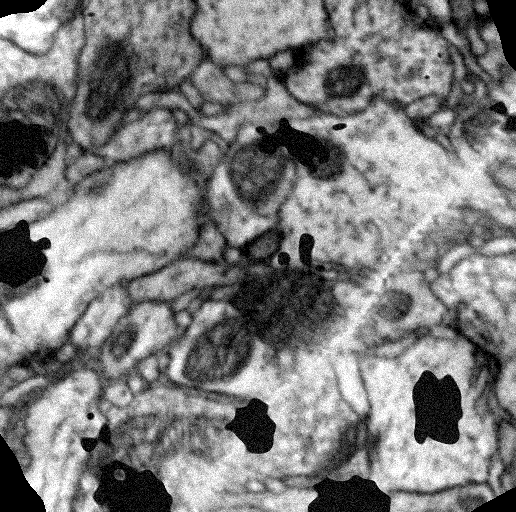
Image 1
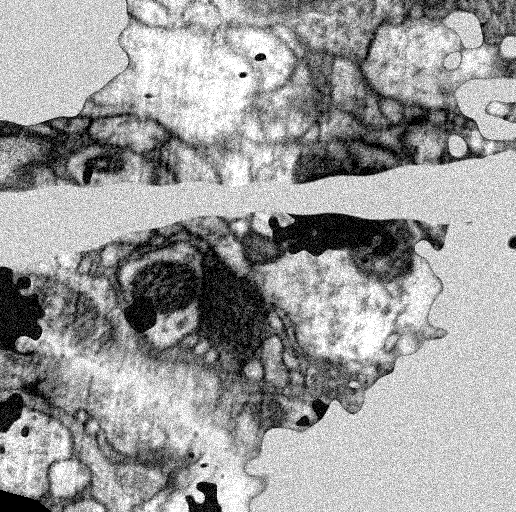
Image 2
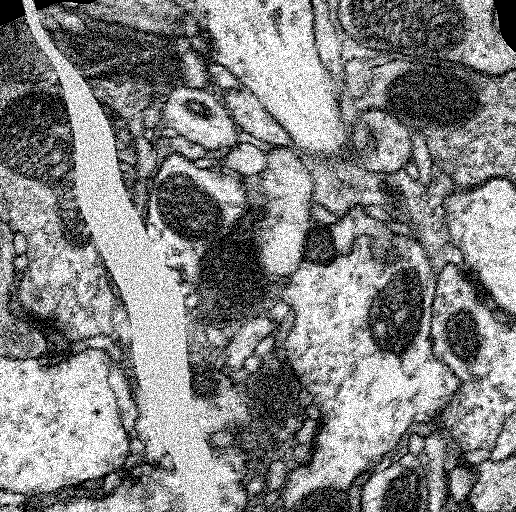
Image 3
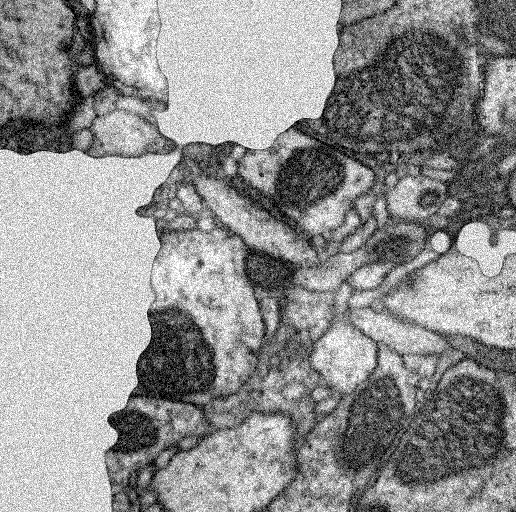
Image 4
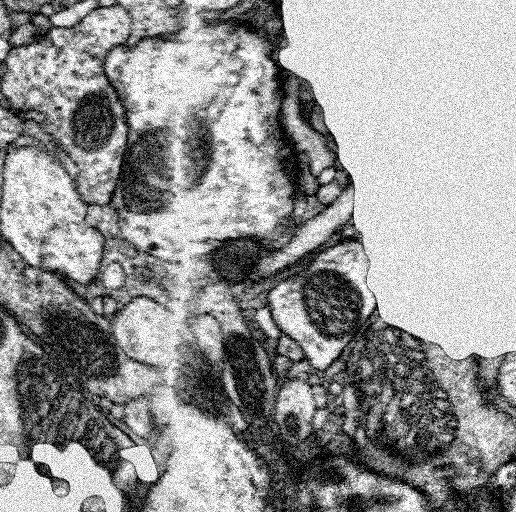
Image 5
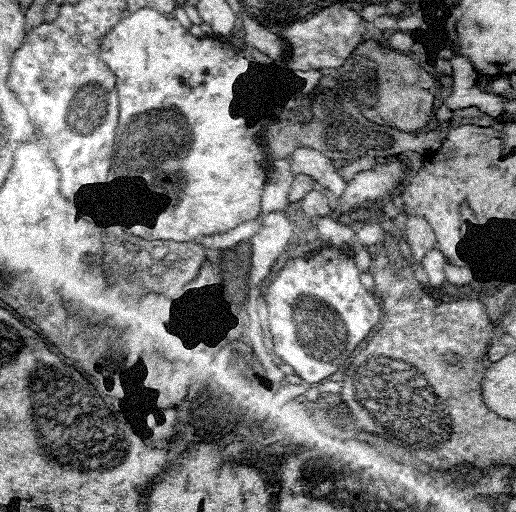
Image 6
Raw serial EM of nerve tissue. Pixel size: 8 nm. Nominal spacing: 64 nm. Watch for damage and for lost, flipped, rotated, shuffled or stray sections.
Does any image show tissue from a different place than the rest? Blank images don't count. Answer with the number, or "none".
none

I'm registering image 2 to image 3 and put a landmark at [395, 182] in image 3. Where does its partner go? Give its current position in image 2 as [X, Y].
[285, 100]

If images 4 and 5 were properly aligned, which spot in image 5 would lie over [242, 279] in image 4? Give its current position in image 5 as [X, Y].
[229, 230]

